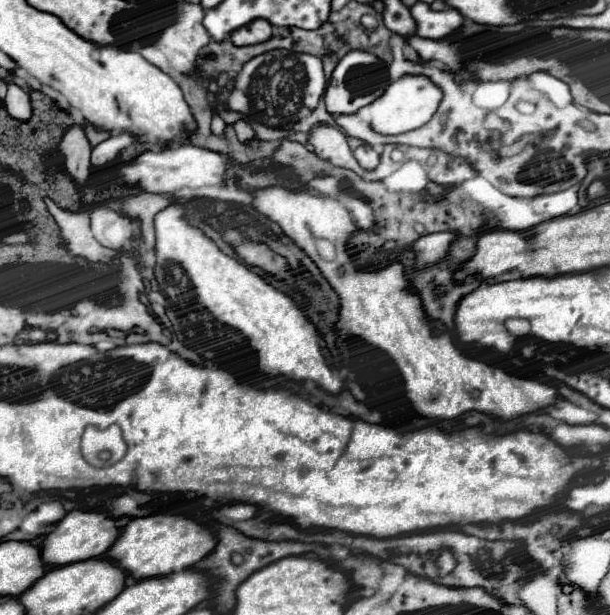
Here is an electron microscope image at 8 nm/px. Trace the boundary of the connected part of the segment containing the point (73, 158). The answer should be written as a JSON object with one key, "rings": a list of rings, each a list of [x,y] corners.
{"rings":[[[79,124],[69,128],[59,144],[65,168],[73,182],[81,188],[91,176],[91,144]]]}

